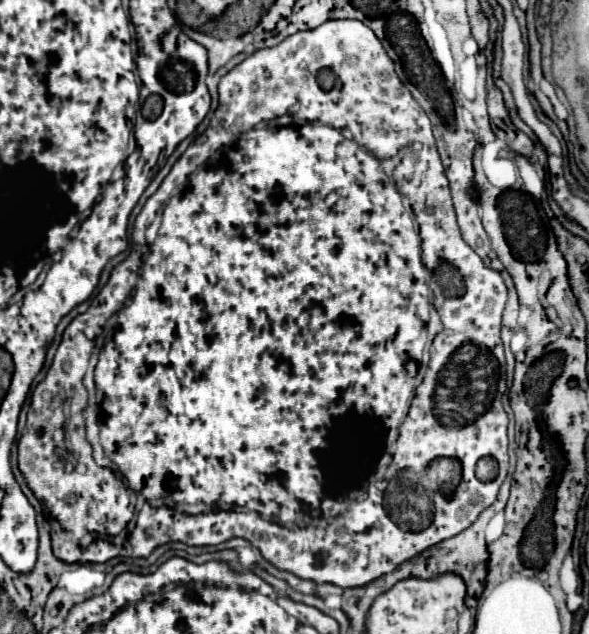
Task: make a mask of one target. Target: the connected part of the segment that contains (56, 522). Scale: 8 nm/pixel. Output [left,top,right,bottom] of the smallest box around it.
[17,20,508,588]

